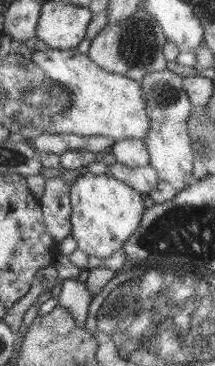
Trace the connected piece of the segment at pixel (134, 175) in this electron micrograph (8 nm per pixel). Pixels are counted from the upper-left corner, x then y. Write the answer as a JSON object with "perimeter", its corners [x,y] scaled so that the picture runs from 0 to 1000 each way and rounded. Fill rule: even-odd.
{"perimeter":[[[540,443],[493,454],[507,459],[512,484],[600,505],[656,533],[702,530],[702,522],[749,497],[702,451],[614,459]]]}

